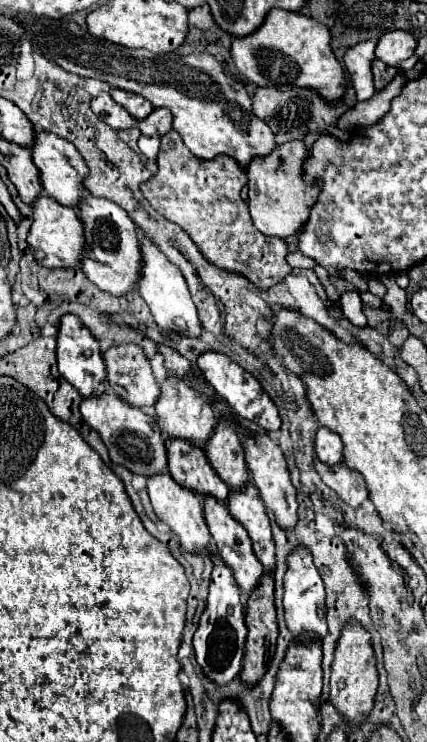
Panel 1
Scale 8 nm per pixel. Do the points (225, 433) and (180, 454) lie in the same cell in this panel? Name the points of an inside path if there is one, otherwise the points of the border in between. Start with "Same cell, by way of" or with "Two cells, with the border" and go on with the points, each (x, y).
Two cells, with the border (203, 448), (210, 465), (212, 465), (220, 479), (223, 479), (231, 490)

